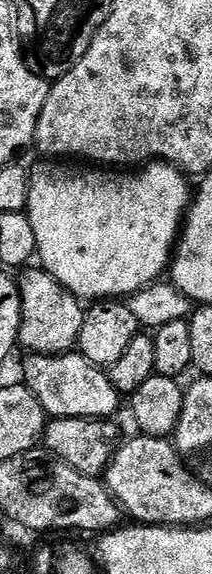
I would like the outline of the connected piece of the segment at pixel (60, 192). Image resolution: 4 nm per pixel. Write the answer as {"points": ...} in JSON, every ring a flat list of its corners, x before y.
{"points":[[158,159,144,164,142,167,132,168,130,171,108,171,103,167,83,167,87,169,78,169,75,163,53,163,57,165,39,165,36,169,30,170,31,182,29,183,29,199,25,210,27,218,31,221,33,235,35,236,35,248,37,257,42,268,46,269,53,279,62,283,73,296,80,299,86,297,95,297,91,299,123,299,133,294,144,286,158,282,159,277,164,276,169,262,173,256,173,246,177,241,177,234,181,229,181,222,185,217,185,210,193,197,192,186,187,186,184,170,177,165,172,165]]}

